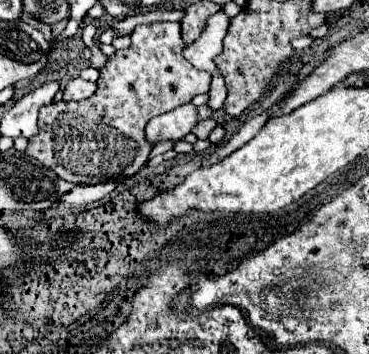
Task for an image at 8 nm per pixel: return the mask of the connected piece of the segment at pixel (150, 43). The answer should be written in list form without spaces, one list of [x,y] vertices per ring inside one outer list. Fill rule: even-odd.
[[[153,23],[139,25],[131,33],[131,47],[117,51],[115,57],[107,61],[107,65],[99,71],[97,91],[91,99],[85,101],[57,101],[39,109],[39,131],[29,139],[27,153],[41,161],[45,167],[55,171],[61,179],[71,183],[93,185],[101,181],[113,181],[117,177],[131,177],[145,163],[153,145],[143,137],[143,129],[149,119],[167,113],[175,107],[189,103],[195,95],[207,93],[211,85],[211,73],[195,69],[183,57],[183,39],[179,33],[179,23]]]

